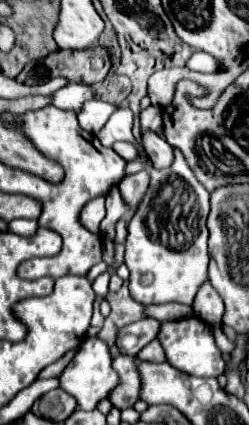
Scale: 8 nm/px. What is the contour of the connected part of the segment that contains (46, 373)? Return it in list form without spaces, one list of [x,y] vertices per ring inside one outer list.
[[[70,350],[64,358],[60,358],[58,362],[54,362],[54,364],[50,364],[48,368],[44,368],[42,372],[40,372],[40,378],[50,378],[50,376],[60,376],[60,372],[68,366],[68,362],[74,358],[74,354],[76,354],[76,350]]]

